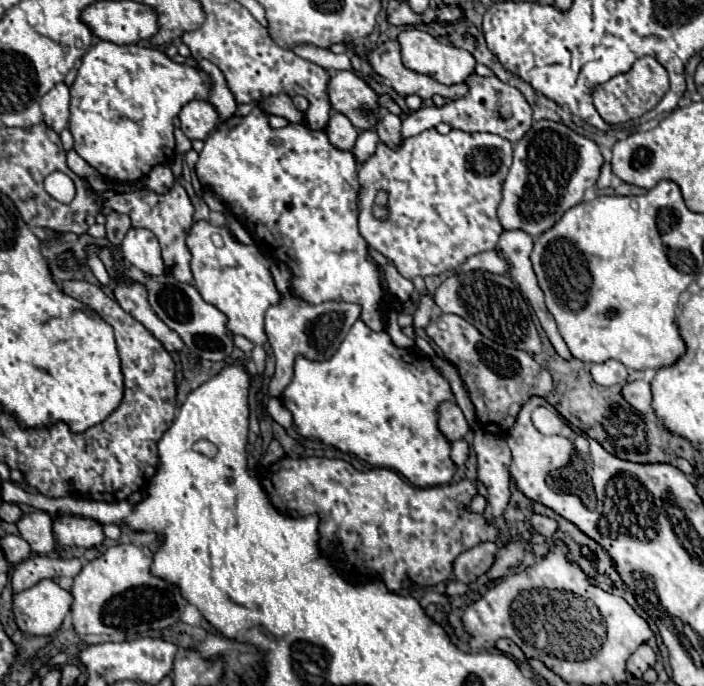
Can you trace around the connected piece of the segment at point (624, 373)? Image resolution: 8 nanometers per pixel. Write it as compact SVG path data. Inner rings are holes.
M608 360L602 364L592 364L590 366L592 378L600 384L600 386L614 386L614 384L624 384L628 378L628 370L622 362L616 360Z

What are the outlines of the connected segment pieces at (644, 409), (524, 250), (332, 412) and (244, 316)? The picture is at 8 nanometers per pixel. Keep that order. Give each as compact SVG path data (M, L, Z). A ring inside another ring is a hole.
M636 380L636 382L626 382L622 386L622 396L626 396L626 402L640 410L642 414L650 414L652 408L650 408L650 384L646 380Z
M508 230L500 236L500 242L496 246L496 250L506 258L510 260L512 264L512 272L510 276L520 284L522 288L522 294L530 300L548 340L552 342L554 350L564 358L564 360L572 360L572 354L570 350L566 348L566 342L562 340L562 336L558 334L558 328L554 324L554 316L550 316L546 304L544 304L544 296L542 296L542 290L536 282L536 274L532 270L532 264L530 264L530 252L534 248L534 240L530 234L522 232L522 230Z
M362 320L352 326L330 360L296 360L294 378L280 400L292 412L294 430L300 436L316 438L342 452L356 454L372 466L390 468L420 488L448 484L456 474L456 464L450 458L450 440L438 432L438 404L454 400L448 380L426 354L416 348L414 354L412 350L398 348L388 332L374 332Z
M196 220L186 238L188 250L192 254L190 268L194 276L194 286L202 298L214 304L226 314L226 328L232 334L242 334L254 344L266 340L264 334L264 314L270 306L280 302L280 292L274 286L270 274L270 258L256 244L242 244L234 240L234 234L226 226L214 226L208 220ZM216 234L222 236L224 246L216 244Z

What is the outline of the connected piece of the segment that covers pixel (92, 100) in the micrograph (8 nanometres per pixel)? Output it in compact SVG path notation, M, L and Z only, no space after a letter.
M98 42L96 46L92 46L84 58L82 64L78 68L78 76L74 80L74 84L70 86L70 130L74 136L74 148L76 152L90 164L94 166L104 178L114 180L114 182L134 182L134 180L142 180L148 176L148 172L156 166L156 164L170 164L170 160L174 158L174 118L178 116L180 108L190 102L190 100L206 100L208 94L212 90L212 78L210 74L206 74L204 70L198 70L194 66L186 66L186 64L176 64L172 62L164 52L156 50L156 48L146 48L146 46L138 46L138 44L124 44L118 46L114 42Z

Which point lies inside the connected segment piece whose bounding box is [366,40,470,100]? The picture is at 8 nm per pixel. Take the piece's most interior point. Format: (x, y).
(386, 60)

